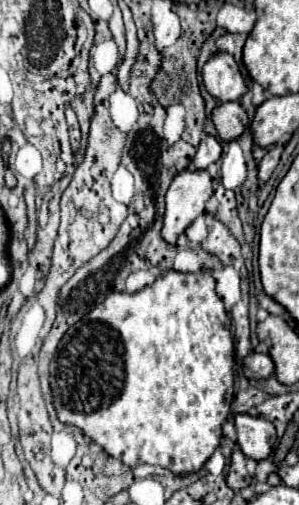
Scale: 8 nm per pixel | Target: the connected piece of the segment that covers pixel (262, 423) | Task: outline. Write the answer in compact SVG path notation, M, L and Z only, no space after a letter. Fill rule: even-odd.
M237 414L235 430L237 430L237 446L247 458L259 462L271 456L277 434L275 434L275 426L267 418Z

